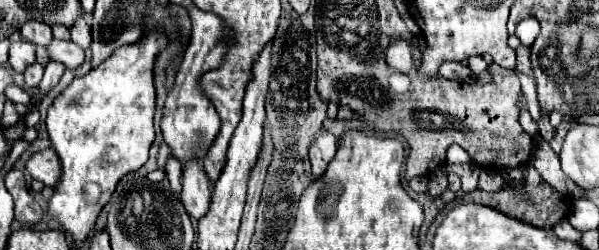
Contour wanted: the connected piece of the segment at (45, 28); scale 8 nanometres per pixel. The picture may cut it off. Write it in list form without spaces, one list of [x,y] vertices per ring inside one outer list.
[[[26,22],[22,28],[20,28],[20,34],[22,38],[26,38],[28,42],[36,44],[36,46],[42,46],[42,48],[48,48],[50,42],[52,42],[52,28],[48,24],[40,24],[40,22]]]

